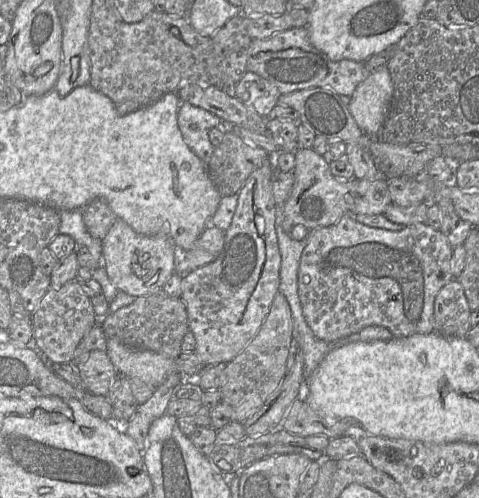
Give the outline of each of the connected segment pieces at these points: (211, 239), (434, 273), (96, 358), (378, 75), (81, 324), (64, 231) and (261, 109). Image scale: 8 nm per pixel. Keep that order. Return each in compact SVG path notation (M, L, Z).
M209 225L191 249L185 252L178 250L175 274L183 277L191 271L213 262L220 255L223 246L224 232L214 225Z
M346 214L333 225L310 230L306 239L307 244L302 252L298 269L298 295L302 305L305 321L317 338L326 342L333 342L357 333L367 326L374 325L387 328L392 333L393 337L396 338L435 332L435 297L442 287L454 279L450 266L453 248L440 230L434 230L425 223L416 223L404 226L404 228L400 231L390 231L361 224L354 219L352 214Z
M94 349L87 360L78 366L84 390L106 396L118 372L106 351Z
M386 65L377 68L350 96L348 109L358 127L371 138L380 137L394 92Z
M75 280L59 289L50 288L31 314L33 323L33 347L47 363L69 363L85 334L96 325L96 315L91 298L86 296Z
M82 209L60 211L59 234L72 237L77 246L85 246L94 258L102 261L101 240L88 232Z
M247 71L235 86L235 97L247 108L262 117L268 117L277 105L281 93L261 76Z

